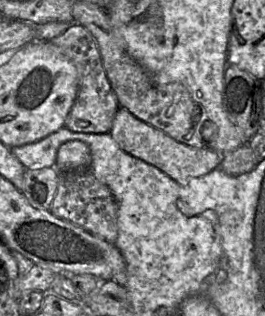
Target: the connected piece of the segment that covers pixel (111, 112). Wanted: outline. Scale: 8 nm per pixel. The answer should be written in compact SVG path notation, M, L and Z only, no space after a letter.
M75 22L50 42L63 50L78 70L78 93L66 118L65 127L79 133L104 134L110 132L114 117L121 107L107 78L95 39L86 28Z

